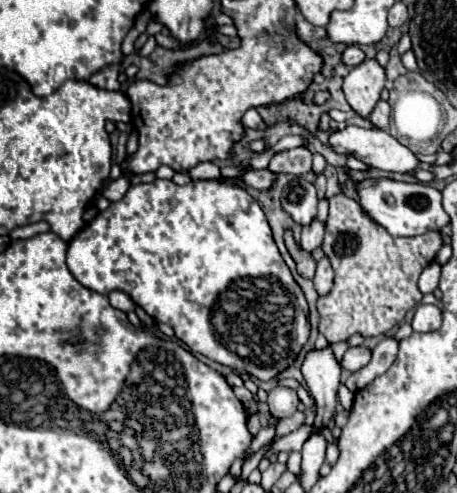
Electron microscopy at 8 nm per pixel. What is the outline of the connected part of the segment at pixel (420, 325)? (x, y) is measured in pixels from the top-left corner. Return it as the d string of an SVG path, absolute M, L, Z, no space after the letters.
M419 304L411 322L413 330L419 332L433 332L441 326L441 310L431 304Z

